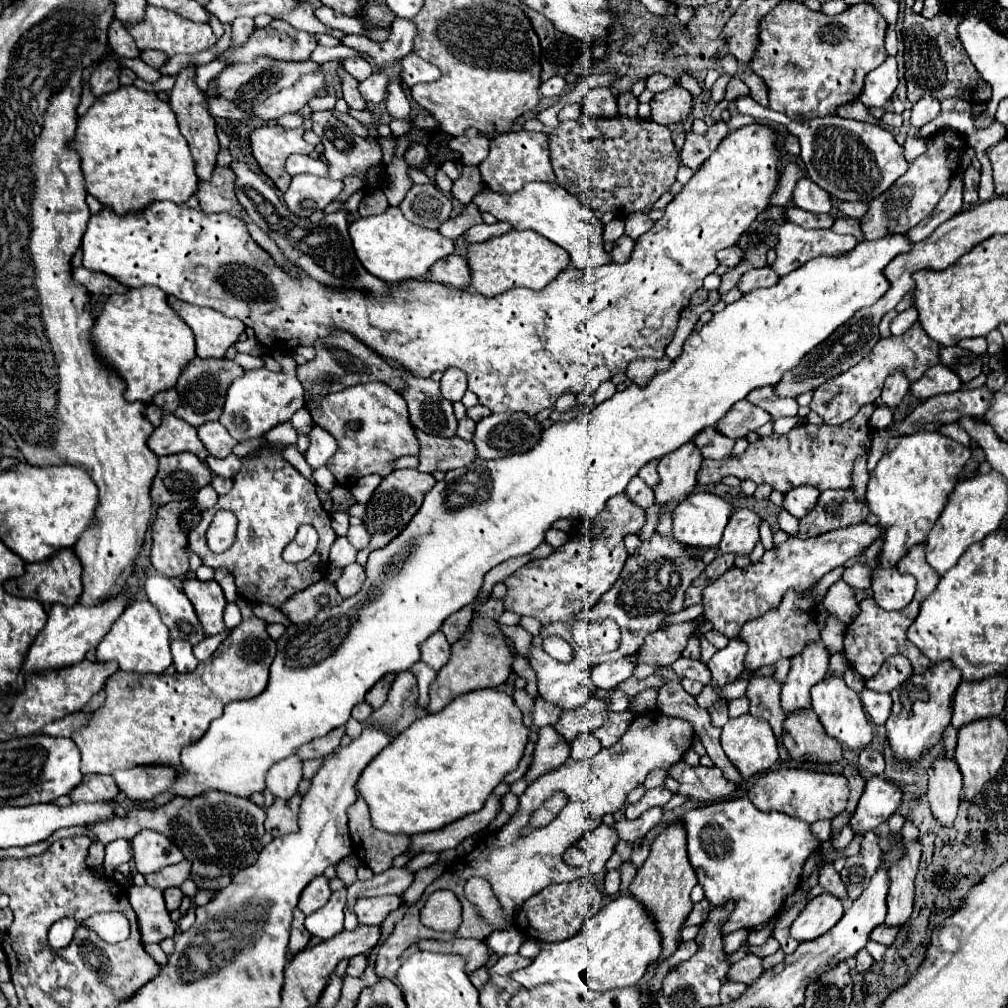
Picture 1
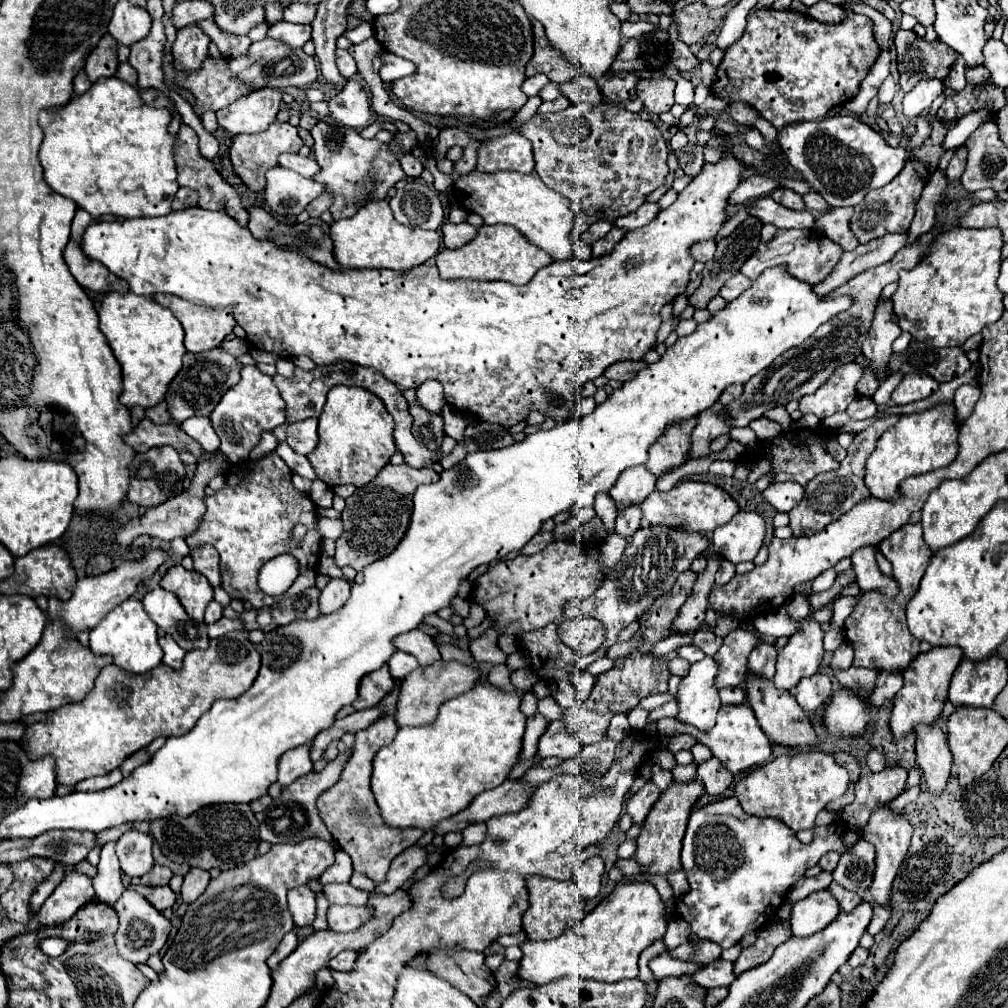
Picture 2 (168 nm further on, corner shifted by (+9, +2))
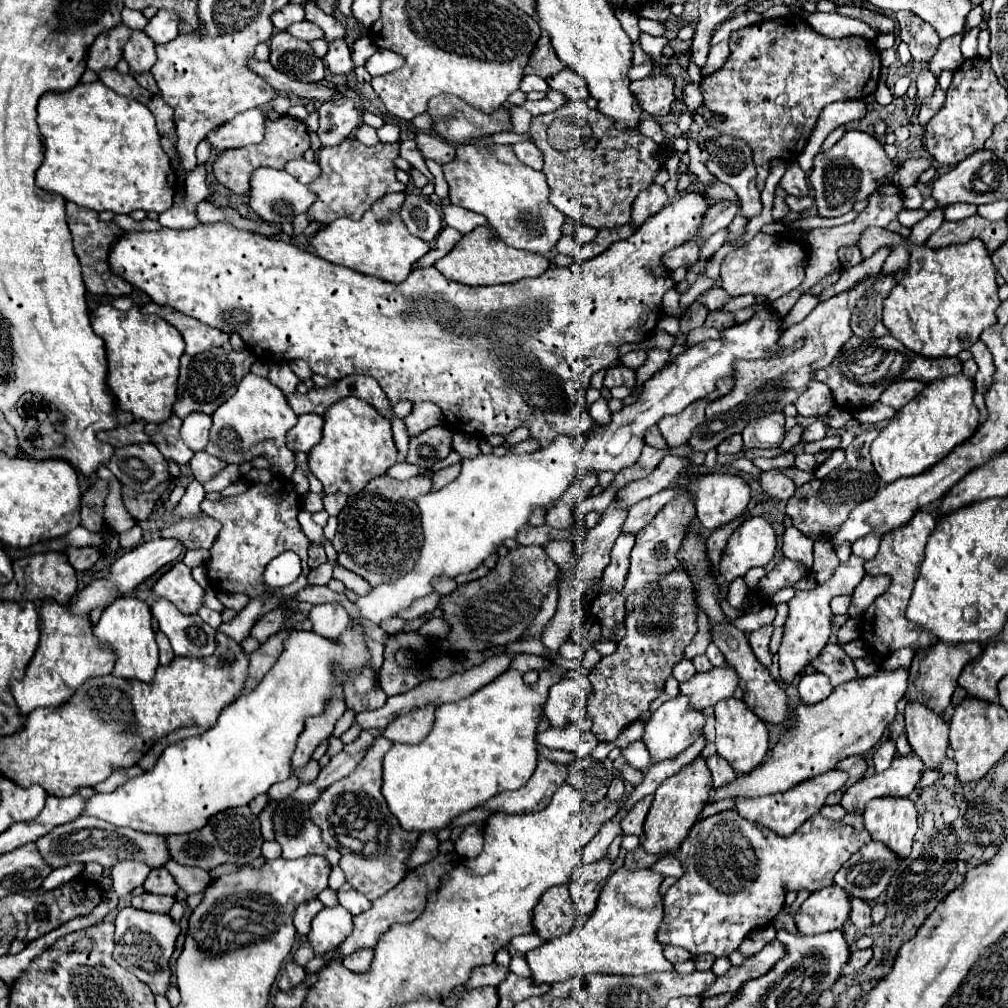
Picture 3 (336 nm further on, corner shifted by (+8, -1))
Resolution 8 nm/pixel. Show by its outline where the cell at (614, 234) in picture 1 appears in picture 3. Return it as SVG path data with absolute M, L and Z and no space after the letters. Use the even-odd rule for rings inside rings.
M580 225L578 231L576 231L576 235L574 235L574 239L576 239L578 245L584 245L584 243L590 243L596 237L596 233L598 233L596 229L586 227L586 225Z

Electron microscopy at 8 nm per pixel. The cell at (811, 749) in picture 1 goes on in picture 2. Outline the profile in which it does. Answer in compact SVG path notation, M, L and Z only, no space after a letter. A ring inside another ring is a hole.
M749 678L745 680L745 692L747 692L747 704L753 708L763 732L777 744L783 746L817 746L817 734L813 730L813 724L809 716L799 708L795 696L791 696L787 690L777 690L773 682L763 678Z

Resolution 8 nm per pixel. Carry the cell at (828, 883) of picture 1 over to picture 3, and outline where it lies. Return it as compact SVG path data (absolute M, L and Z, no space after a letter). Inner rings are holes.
M852 899L852 915L850 921L858 927L858 929L868 929L872 927L872 917L870 917L870 903L868 901L856 901Z

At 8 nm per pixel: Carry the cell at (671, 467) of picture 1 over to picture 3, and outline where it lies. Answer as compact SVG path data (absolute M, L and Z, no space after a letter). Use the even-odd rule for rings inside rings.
M698 399L696 403L690 403L680 415L666 415L664 419L660 419L658 427L662 437L668 441L670 449L678 445L686 445L692 431L706 421L704 419L706 405L708 405L708 399Z

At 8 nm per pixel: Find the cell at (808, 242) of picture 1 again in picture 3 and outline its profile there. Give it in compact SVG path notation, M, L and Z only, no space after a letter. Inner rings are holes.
M756 233L750 241L746 241L742 247L730 251L720 265L720 287L730 295L766 295L770 301L790 293L804 281L804 269L808 263L808 251L804 243L788 239L788 237L776 237L766 233Z

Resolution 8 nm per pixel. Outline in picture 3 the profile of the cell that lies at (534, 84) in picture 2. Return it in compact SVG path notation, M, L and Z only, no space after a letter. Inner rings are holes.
M524 75L524 79L520 81L520 89L524 93L530 93L530 91L548 91L548 85L544 79L536 77L536 75Z

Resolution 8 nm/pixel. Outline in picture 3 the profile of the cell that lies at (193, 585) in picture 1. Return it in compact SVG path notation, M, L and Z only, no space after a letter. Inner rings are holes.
M178 561L170 571L166 571L156 581L152 593L156 597L168 599L186 615L196 613L202 607L202 597L204 597L204 589L194 581L190 569L182 561Z

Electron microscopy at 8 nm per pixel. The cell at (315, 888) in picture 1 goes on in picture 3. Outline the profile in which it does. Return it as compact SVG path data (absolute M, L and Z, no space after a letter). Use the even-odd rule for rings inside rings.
M318 899L298 905L298 909L296 909L296 913L294 913L294 925L296 925L296 929L298 929L300 935L308 935L312 919L314 919L322 909L324 909L324 905L322 905Z

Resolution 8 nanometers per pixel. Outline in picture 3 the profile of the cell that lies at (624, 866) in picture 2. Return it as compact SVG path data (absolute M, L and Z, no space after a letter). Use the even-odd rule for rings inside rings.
M666 855L664 859L660 859L658 863L652 865L652 871L660 873L664 877L676 877L676 879L680 879L682 873L684 873L684 869L682 869L682 865L680 865L676 855Z

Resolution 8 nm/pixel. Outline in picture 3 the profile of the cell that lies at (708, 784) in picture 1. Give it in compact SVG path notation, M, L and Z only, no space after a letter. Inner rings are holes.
M714 753L712 757L708 757L708 769L712 773L712 779L714 779L714 787L720 787L724 783L730 783L736 779L736 773L734 769L728 765L728 761L720 759L718 753Z

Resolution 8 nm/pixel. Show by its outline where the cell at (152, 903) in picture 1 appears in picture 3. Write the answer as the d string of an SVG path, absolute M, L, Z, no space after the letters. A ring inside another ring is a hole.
M124 907L116 915L116 947L114 947L114 959L134 973L140 981L148 983L152 993L164 995L170 987L170 957L176 947L176 939L180 935L178 923L170 919L170 915L158 915L158 913L144 913L134 907Z

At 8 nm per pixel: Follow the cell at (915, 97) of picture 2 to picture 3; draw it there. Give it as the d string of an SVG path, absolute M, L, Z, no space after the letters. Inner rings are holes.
M922 71L916 79L916 85L918 85L918 99L926 99L934 93L934 89L938 85L938 79L930 71Z

